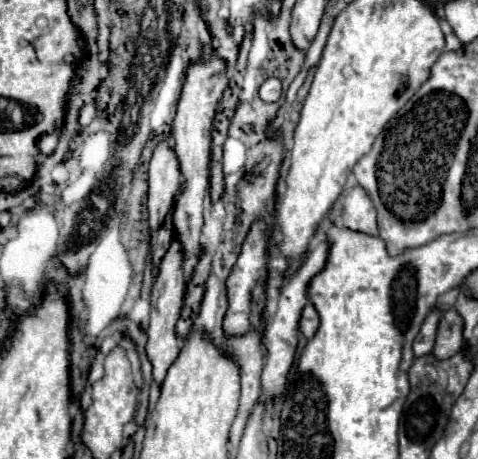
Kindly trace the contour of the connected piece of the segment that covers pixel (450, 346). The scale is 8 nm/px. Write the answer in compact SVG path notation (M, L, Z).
M446 311L438 323L438 335L434 343L436 359L450 359L462 349L462 317L456 311Z

